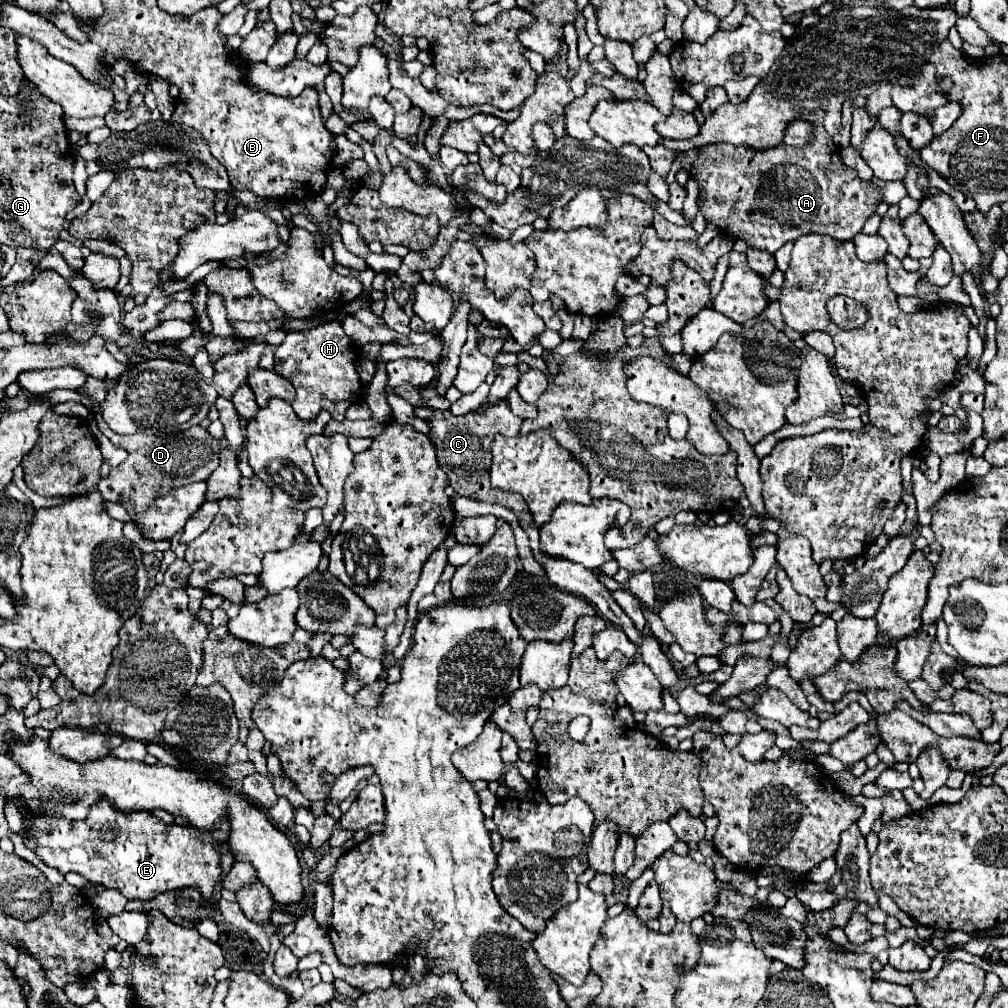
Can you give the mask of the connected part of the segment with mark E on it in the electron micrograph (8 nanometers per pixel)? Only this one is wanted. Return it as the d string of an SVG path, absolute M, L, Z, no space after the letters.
M105 798L97 802L89 816L81 822L69 822L65 818L57 818L51 814L39 814L31 816L33 830L29 830L31 840L27 846L43 860L47 866L57 868L61 874L77 872L83 878L105 886L105 888L117 888L125 898L129 900L153 900L157 894L167 890L181 890L181 888L195 888L201 892L201 896L211 902L215 894L215 884L219 880L221 868L219 858L221 854L215 850L217 844L223 844L227 840L227 822L219 824L219 830L211 832L199 832L193 826L179 826L179 824L165 824L151 812L123 812L113 808Z

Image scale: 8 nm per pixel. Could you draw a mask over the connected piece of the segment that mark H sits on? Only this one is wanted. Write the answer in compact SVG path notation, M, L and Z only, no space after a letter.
M337 320L305 332L289 332L283 344L275 348L275 372L293 384L297 396L291 406L301 420L313 420L321 410L327 410L333 420L345 420L347 408L361 398L357 360L359 346L343 332Z

